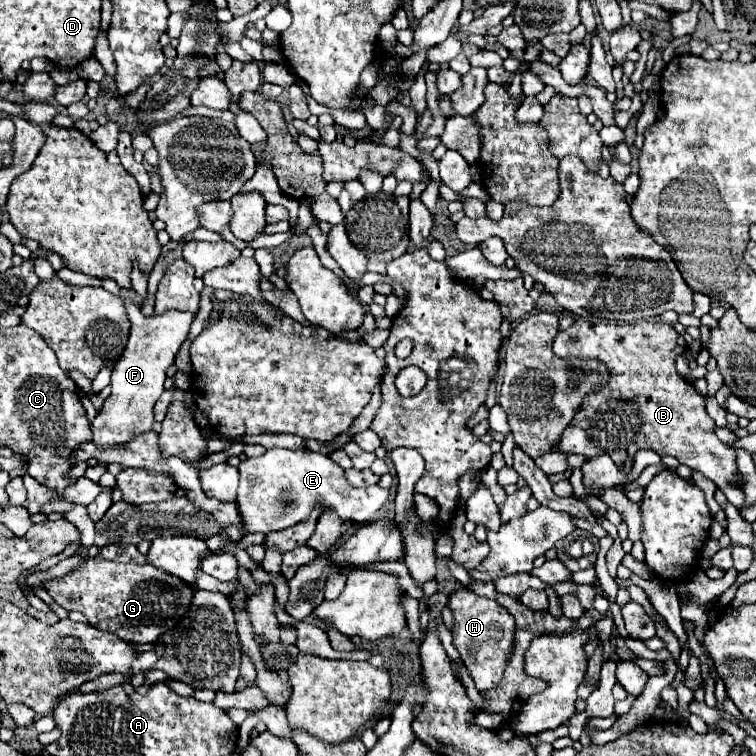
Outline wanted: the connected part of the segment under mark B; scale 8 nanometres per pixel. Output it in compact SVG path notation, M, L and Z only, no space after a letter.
M576 320L570 328L560 330L554 340L554 354L560 358L574 356L574 358L600 358L604 364L610 366L610 382L598 394L590 394L584 398L582 406L578 408L574 420L564 430L560 444L556 450L566 454L582 454L588 458L608 454L616 464L622 464L620 470L628 474L632 470L632 458L638 450L650 448L660 456L674 456L680 464L686 464L692 470L702 472L708 476L728 498L730 504L736 508L744 506L744 492L736 486L736 450L724 446L718 436L714 434L714 420L706 414L704 396L700 396L690 382L686 382L674 366L676 356L682 352L678 346L678 332L664 322L642 320L636 324L592 324L586 320Z

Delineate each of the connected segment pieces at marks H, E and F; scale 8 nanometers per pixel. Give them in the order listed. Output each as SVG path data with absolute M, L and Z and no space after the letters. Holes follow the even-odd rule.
M468 588L456 590L448 596L448 608L452 610L452 644L460 652L460 658L480 692L488 692L498 686L502 672L514 652L514 620L506 608L496 600L476 596Z
M272 448L258 458L246 458L238 466L238 514L250 534L270 534L290 528L306 520L314 508L322 512L334 510L342 520L354 524L368 524L386 504L390 492L380 486L354 488L348 484L344 470L328 456L312 450L284 450ZM286 502L286 506L284 506Z
M124 298L130 318L130 338L118 362L114 364L110 378L110 396L104 400L98 416L92 422L92 442L96 446L124 446L134 436L152 430L154 404L164 392L166 368L174 364L178 348L188 336L188 328L194 320L188 312L170 310L162 316L144 316L140 306L130 298Z

